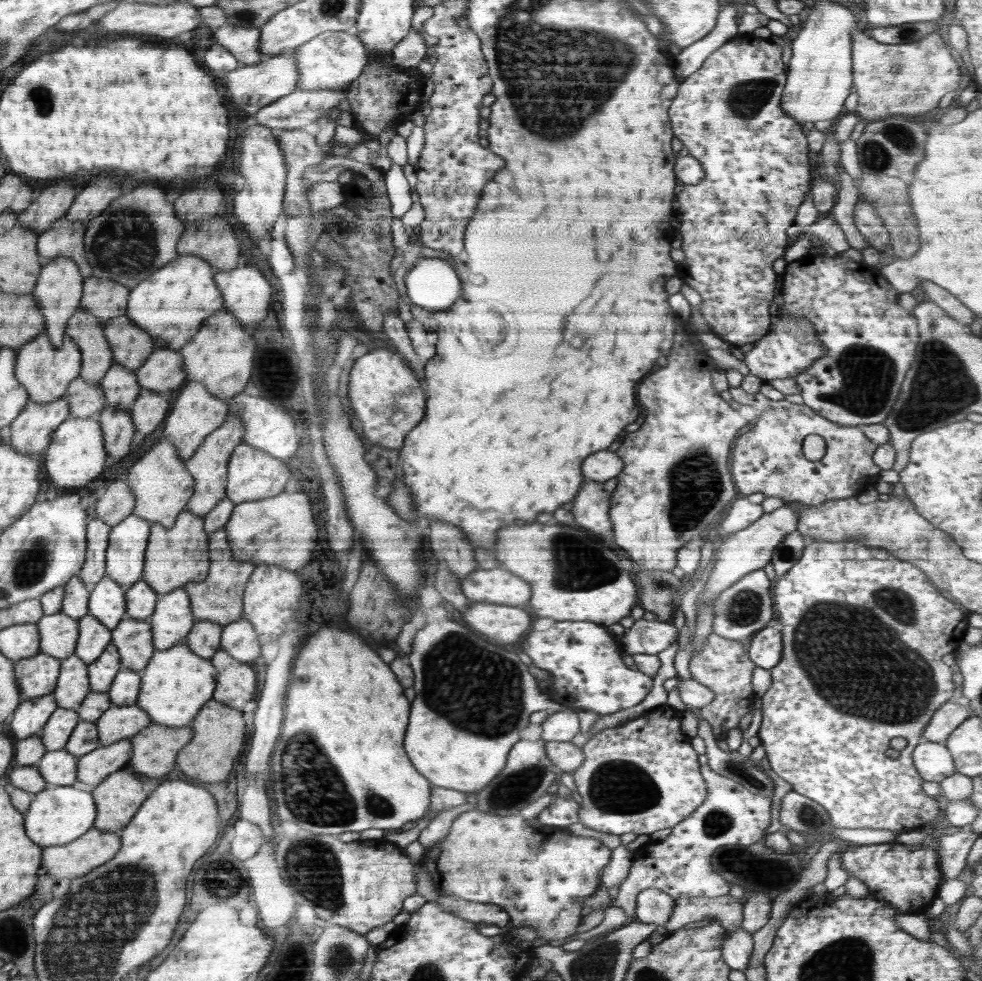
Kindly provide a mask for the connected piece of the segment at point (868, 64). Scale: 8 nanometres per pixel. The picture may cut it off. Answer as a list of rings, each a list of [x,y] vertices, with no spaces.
[[[936,31],[918,40],[918,44],[880,44],[862,32],[854,32],[851,53],[853,86],[858,94],[855,113],[866,122],[892,115],[914,118],[914,114],[924,114],[960,84],[960,66]]]

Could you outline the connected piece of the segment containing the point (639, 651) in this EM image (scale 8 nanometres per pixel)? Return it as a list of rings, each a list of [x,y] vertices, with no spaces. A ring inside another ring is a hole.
[[[636,620],[634,625],[628,630],[628,634],[622,634],[618,639],[618,646],[622,648],[622,652],[628,655],[658,655],[662,650],[670,647],[670,644],[674,643],[676,637],[676,630],[672,622],[662,621],[648,621],[648,620]]]

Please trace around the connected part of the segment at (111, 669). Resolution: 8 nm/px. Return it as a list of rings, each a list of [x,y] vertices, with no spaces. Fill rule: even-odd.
[[[106,646],[102,655],[88,665],[89,685],[94,692],[106,692],[111,688],[114,677],[121,668],[121,659],[116,646]]]

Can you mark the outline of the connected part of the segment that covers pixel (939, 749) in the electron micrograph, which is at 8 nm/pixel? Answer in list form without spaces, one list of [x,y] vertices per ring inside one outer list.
[[[925,742],[914,749],[913,764],[924,780],[939,783],[955,773],[952,756],[945,744]]]

